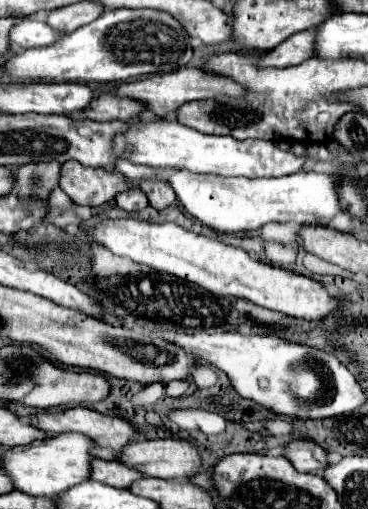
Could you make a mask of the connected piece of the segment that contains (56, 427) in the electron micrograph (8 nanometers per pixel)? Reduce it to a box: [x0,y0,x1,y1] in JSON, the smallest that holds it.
[31,407,137,459]

